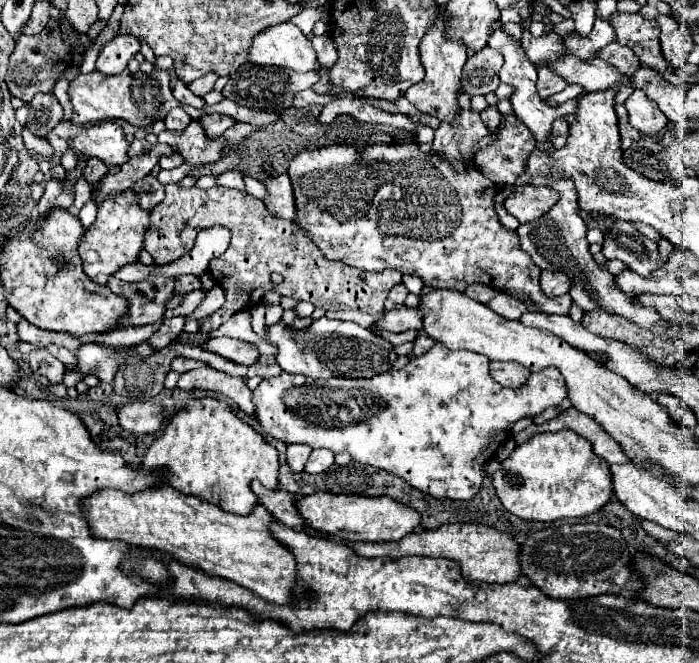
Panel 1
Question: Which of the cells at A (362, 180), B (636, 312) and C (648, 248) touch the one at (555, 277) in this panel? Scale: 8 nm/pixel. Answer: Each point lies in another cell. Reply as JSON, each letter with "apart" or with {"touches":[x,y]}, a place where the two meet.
{"A":{"touches":[544,292]},"B":{"touches":[563,272]},"C":"apart"}

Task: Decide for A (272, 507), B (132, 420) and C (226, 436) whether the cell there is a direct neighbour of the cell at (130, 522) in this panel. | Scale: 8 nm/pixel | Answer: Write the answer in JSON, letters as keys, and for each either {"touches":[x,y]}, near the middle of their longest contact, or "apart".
{"A":{"touches":[266,510]},"B":"apart","C":{"touches":[209,502]}}

